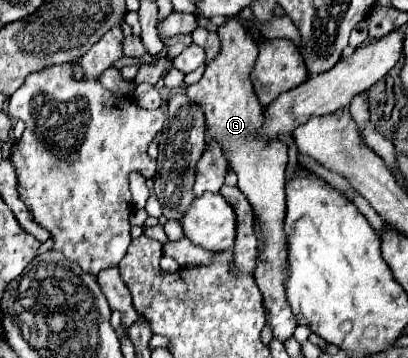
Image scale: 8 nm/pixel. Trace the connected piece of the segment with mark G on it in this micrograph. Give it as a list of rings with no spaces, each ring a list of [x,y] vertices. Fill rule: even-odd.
[[[229,17],[223,25],[219,25],[217,35],[221,39],[221,49],[207,63],[201,81],[187,85],[187,97],[191,99],[191,103],[199,105],[201,111],[205,113],[205,121],[207,121],[211,137],[221,141],[225,157],[239,177],[239,189],[247,195],[247,199],[251,201],[255,209],[255,227],[257,227],[257,233],[263,235],[265,239],[265,249],[261,249],[265,263],[257,263],[255,281],[263,295],[263,303],[267,307],[273,335],[281,341],[287,341],[297,327],[297,321],[293,319],[295,315],[291,313],[291,307],[285,297],[285,287],[283,287],[283,279],[287,277],[287,265],[285,265],[287,249],[283,247],[285,245],[283,217],[285,217],[287,145],[277,141],[273,141],[273,145],[263,145],[257,135],[263,123],[263,111],[251,85],[255,57],[259,55],[259,47],[255,39],[245,31],[245,27],[241,25],[237,17]],[[277,309],[281,311],[279,317],[275,313]]]

